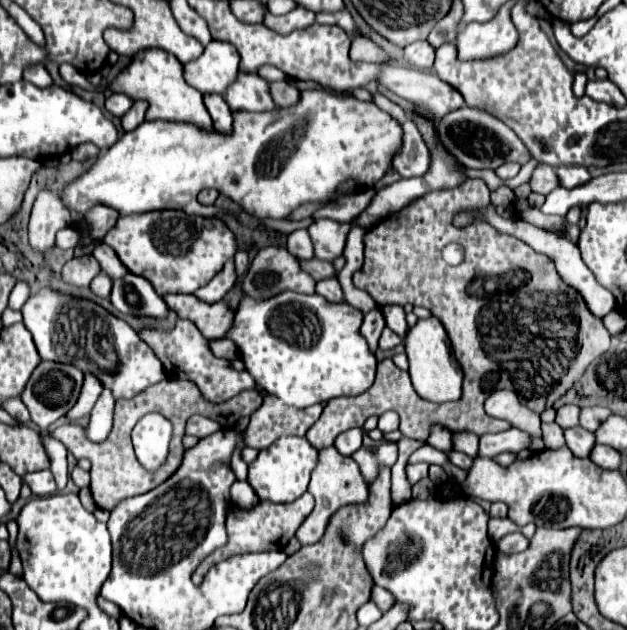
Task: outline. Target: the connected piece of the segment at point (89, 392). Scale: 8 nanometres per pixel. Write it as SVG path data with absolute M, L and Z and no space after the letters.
M86 372L86 374L84 374L82 392L80 392L80 396L78 396L76 406L68 412L68 418L74 420L74 418L82 418L82 416L90 414L90 410L92 410L96 398L100 396L100 392L102 392L100 380L96 380L96 376L88 376L88 372Z

